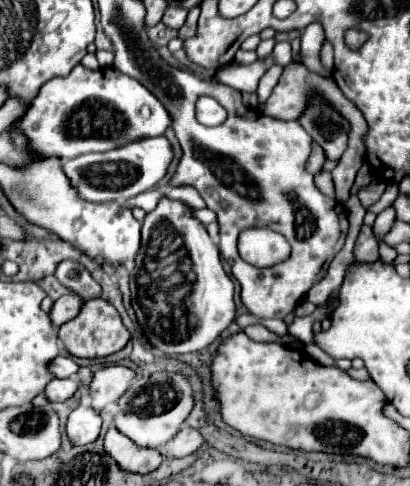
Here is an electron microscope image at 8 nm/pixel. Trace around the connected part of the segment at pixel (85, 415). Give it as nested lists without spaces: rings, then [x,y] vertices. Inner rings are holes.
[[[78,406],[68,416],[66,432],[68,432],[68,438],[70,438],[72,444],[84,446],[84,444],[90,444],[90,442],[94,442],[98,438],[100,426],[102,426],[102,418],[94,408]]]

